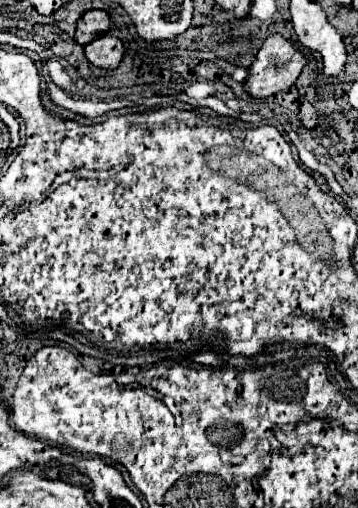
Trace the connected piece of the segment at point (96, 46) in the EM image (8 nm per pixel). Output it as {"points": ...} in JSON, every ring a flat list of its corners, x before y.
{"points":[[103,35,85,45,85,57,101,69,117,69,123,59,123,43,117,37]]}

